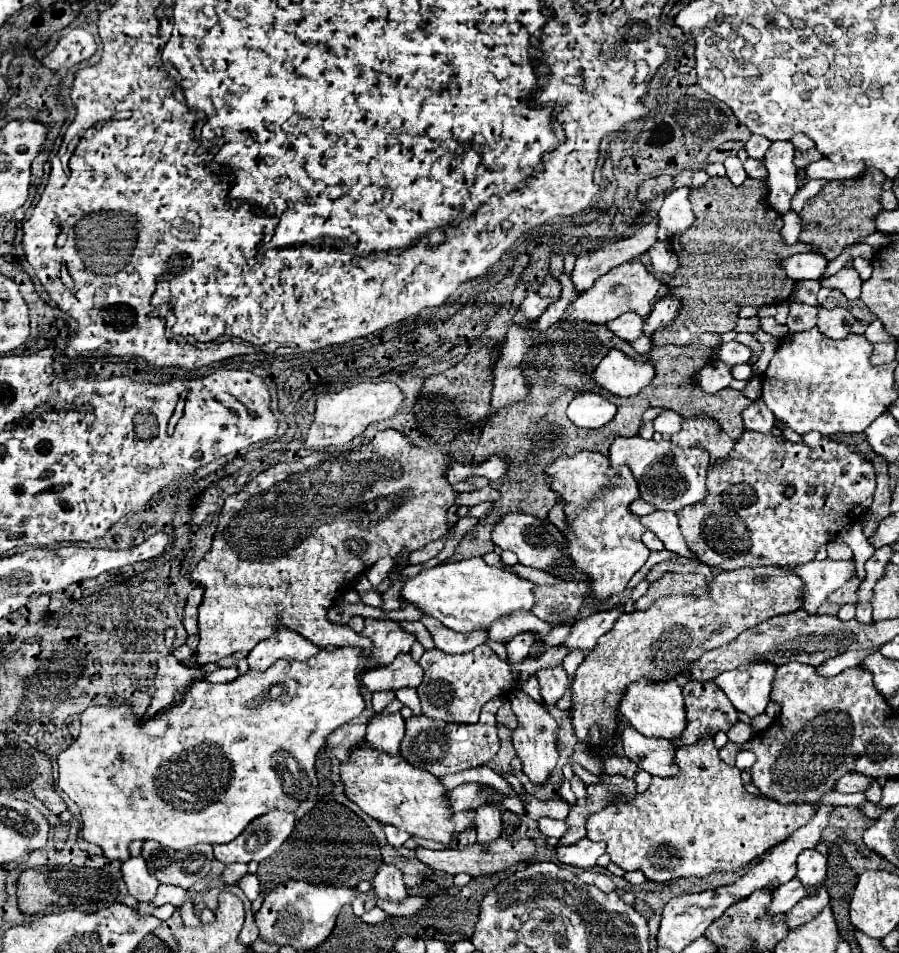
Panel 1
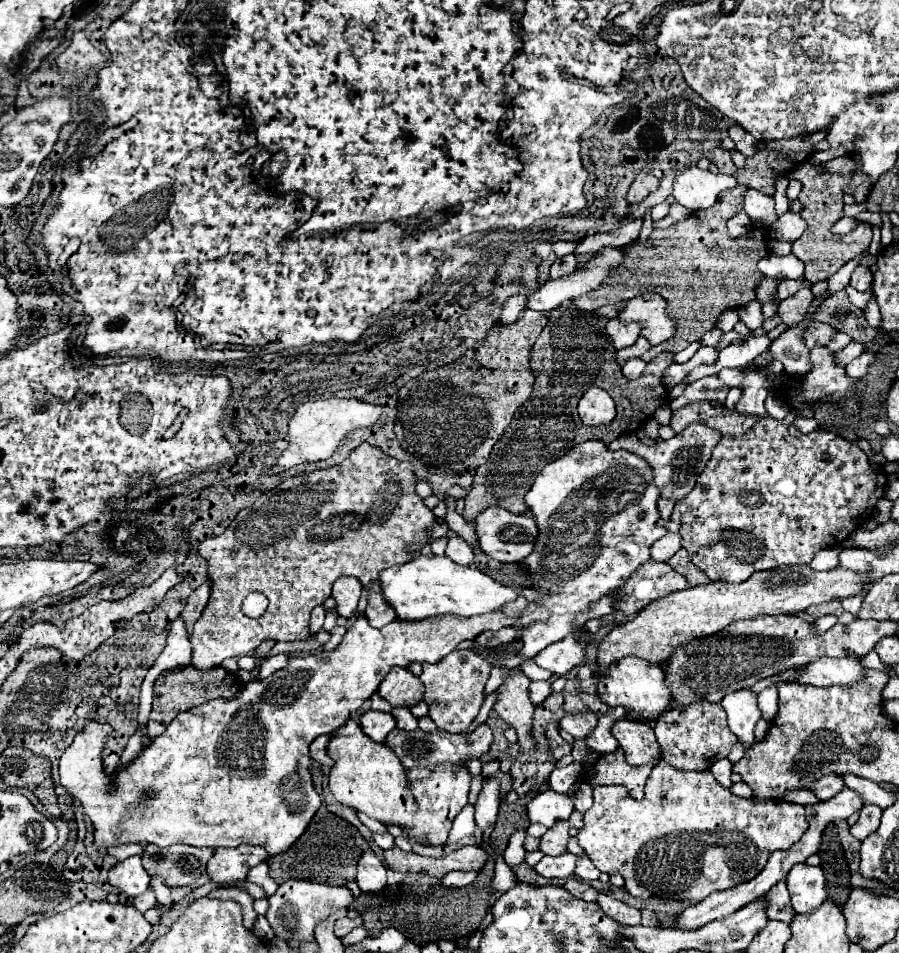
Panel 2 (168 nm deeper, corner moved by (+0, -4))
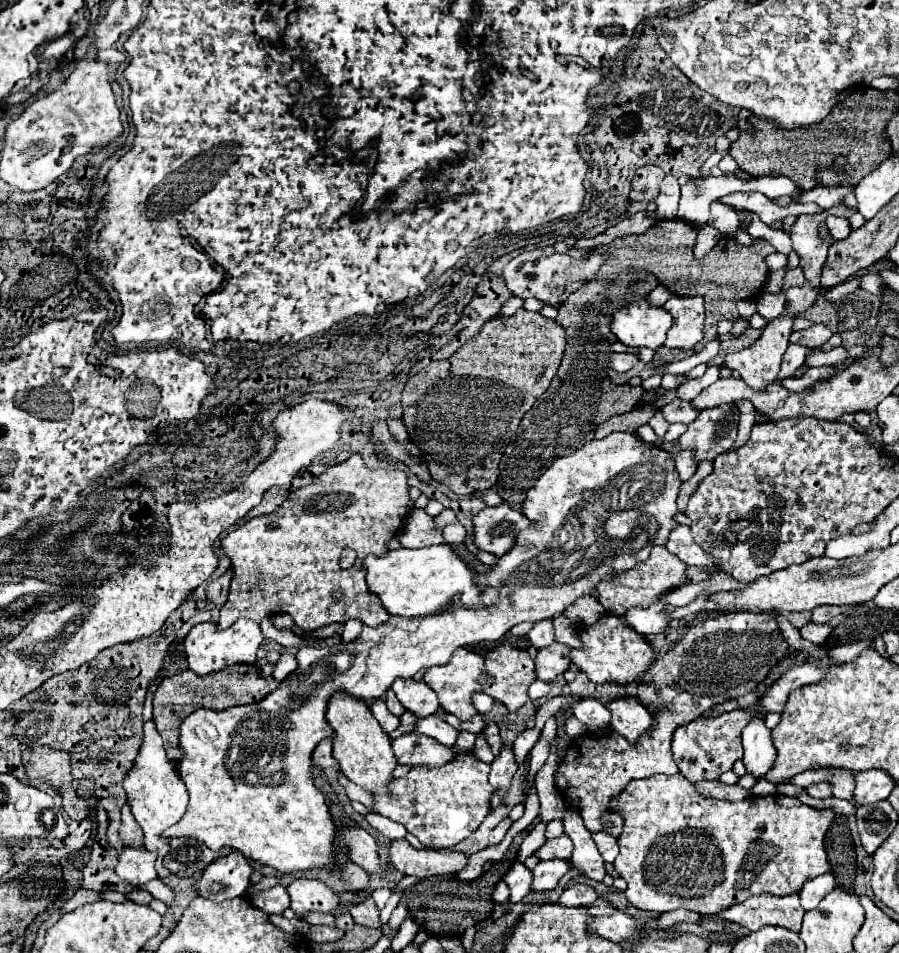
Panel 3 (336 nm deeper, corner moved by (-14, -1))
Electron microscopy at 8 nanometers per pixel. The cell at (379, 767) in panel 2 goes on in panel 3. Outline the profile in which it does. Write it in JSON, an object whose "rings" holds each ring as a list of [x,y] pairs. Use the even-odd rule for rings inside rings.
{"rings":[[[344,691],[332,693],[326,707],[326,721],[334,729],[332,753],[338,759],[340,771],[368,793],[386,791],[386,783],[392,779],[392,771],[398,761],[392,753],[388,735],[382,731],[368,705],[362,699],[356,699],[354,695]]]}

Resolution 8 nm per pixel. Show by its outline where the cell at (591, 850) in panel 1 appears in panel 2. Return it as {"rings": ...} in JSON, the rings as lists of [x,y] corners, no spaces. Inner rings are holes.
{"rings":[[[560,854],[560,856],[544,856],[536,866],[534,870],[546,878],[568,878],[574,874],[576,870],[576,860],[580,856],[576,854]]]}

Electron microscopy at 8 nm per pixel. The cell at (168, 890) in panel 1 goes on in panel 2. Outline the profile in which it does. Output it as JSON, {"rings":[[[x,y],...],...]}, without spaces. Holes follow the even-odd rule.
{"rings":[[[150,888],[148,892],[144,892],[142,896],[136,896],[136,898],[134,898],[134,908],[140,910],[142,914],[144,914],[146,910],[154,908],[154,906],[156,906],[156,894],[154,894],[152,888]]]}

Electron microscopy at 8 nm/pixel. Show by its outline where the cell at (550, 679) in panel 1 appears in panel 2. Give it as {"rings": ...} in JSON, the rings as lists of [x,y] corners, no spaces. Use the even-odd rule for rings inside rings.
{"rings":[[[546,680],[546,682],[532,682],[530,684],[530,698],[536,706],[540,706],[548,696],[552,694],[552,682]]]}

